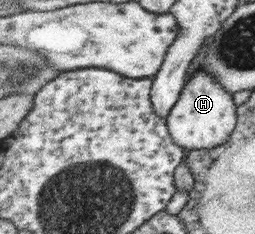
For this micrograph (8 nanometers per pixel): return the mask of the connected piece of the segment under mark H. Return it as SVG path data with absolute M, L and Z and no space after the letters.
M198 62L179 101L167 116L170 136L178 146L185 148L186 152L218 148L232 138L234 129L237 128L237 107L234 95L225 89L216 75L204 69Z

